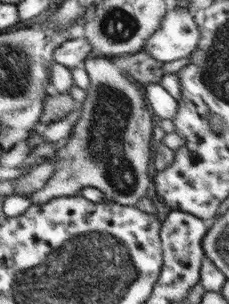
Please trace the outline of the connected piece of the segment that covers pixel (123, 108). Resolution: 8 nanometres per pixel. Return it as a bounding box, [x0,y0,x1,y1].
[29,57,155,206]

